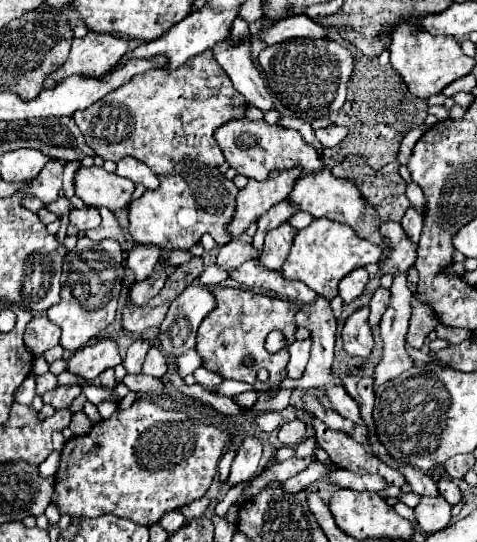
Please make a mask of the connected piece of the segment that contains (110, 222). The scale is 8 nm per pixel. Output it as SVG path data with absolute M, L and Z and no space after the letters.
M96 207L96 209L100 211L102 225L98 229L88 229L86 237L90 237L92 241L102 241L102 239L110 237L110 239L116 239L122 245L122 249L126 249L124 247L124 233L122 233L122 229L120 229L114 213L110 209L106 209L106 207Z

